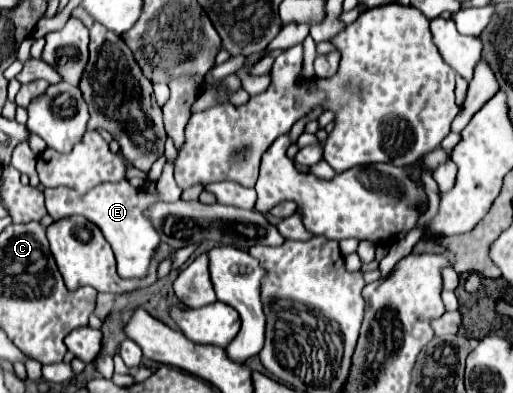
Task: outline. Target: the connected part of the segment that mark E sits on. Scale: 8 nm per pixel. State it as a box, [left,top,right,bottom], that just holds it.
[44,160,182,278]

